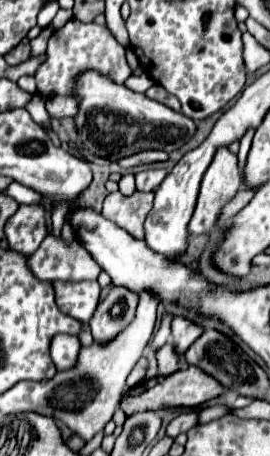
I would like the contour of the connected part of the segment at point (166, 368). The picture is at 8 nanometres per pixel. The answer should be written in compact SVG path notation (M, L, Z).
M166 343L162 349L158 349L156 359L158 359L158 375L160 377L172 375L174 371L180 371L184 365L182 357L176 353L174 343Z

